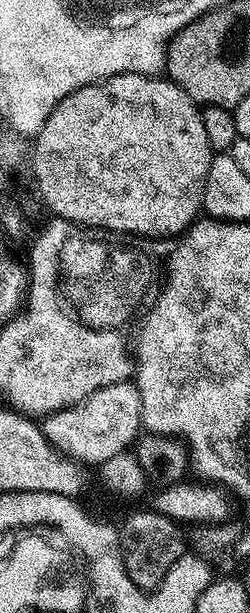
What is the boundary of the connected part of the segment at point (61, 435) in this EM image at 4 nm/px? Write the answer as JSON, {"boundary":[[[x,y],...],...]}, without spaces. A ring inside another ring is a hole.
{"boundary":[[[128,379],[101,387],[85,399],[42,418],[43,437],[54,449],[84,466],[102,467],[113,455],[126,453],[136,444],[141,433],[141,395],[138,384]]]}

